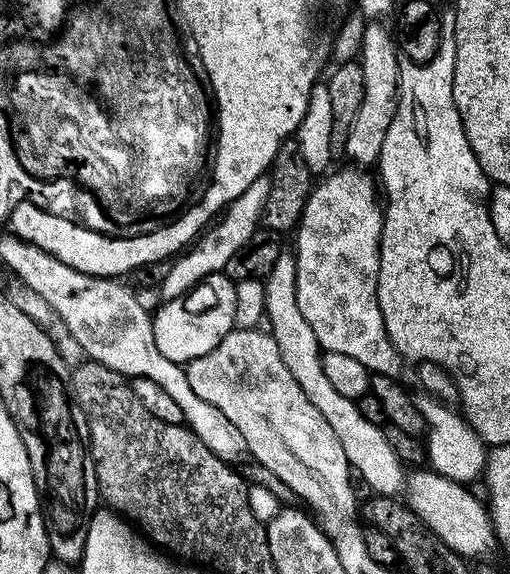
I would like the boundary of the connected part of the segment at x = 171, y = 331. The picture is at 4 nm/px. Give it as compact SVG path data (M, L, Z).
M223 272L211 273L198 285L193 285L183 297L169 300L152 317L158 351L166 359L187 363L196 357L205 357L220 345L220 340L232 332L236 321L236 289Z

